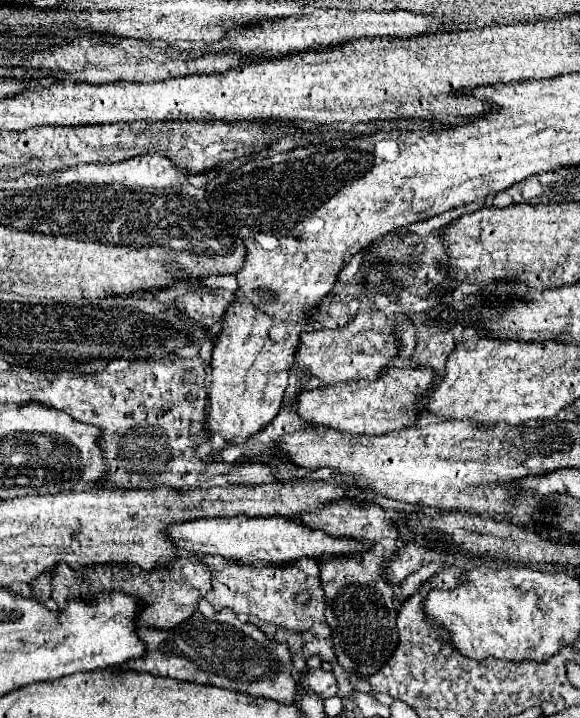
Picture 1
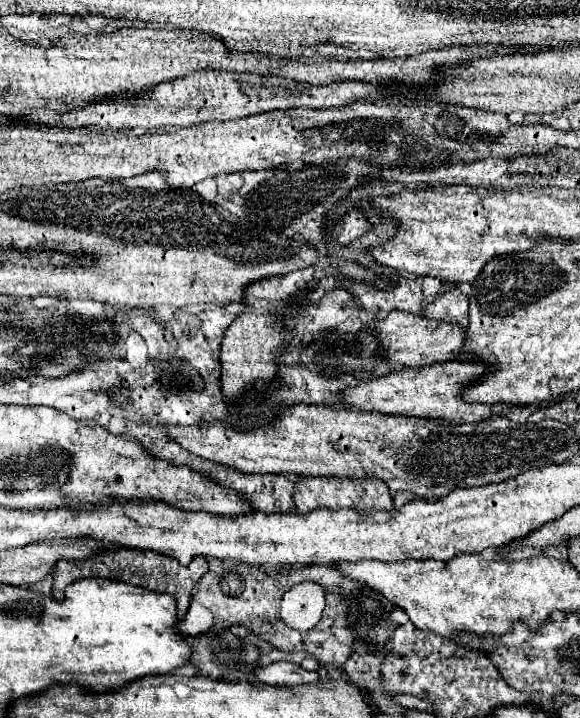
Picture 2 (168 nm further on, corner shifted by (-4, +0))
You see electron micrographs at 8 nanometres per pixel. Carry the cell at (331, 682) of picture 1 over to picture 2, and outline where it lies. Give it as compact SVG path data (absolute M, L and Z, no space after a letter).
M275 661L255 671L255 681L265 685L303 685L319 681L317 673L305 671L291 661Z

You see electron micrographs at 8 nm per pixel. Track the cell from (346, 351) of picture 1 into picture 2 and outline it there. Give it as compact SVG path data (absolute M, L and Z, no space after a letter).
M391 311L373 329L379 333L381 343L385 343L387 347L385 361L389 367L395 367L397 363L405 367L425 367L433 363L451 361L463 353L461 347L465 345L465 329L461 325L433 321L421 315L411 315L407 311Z

